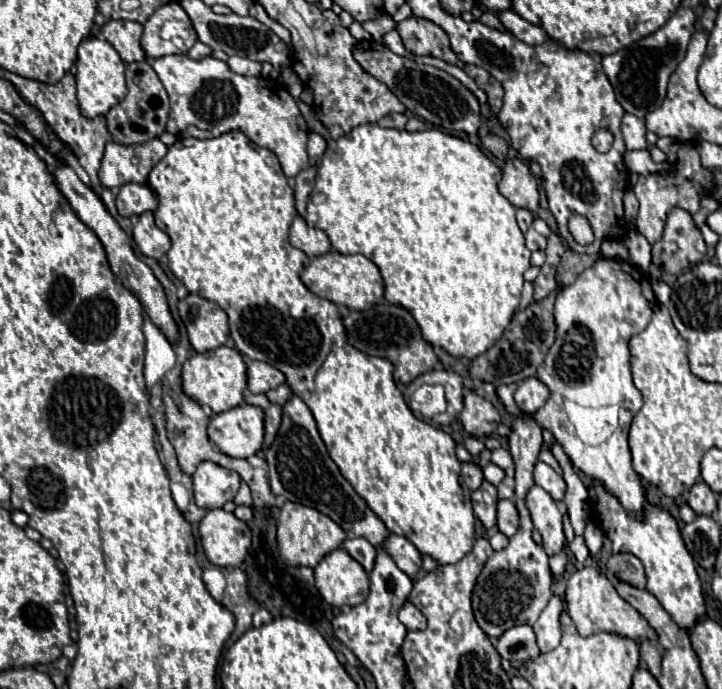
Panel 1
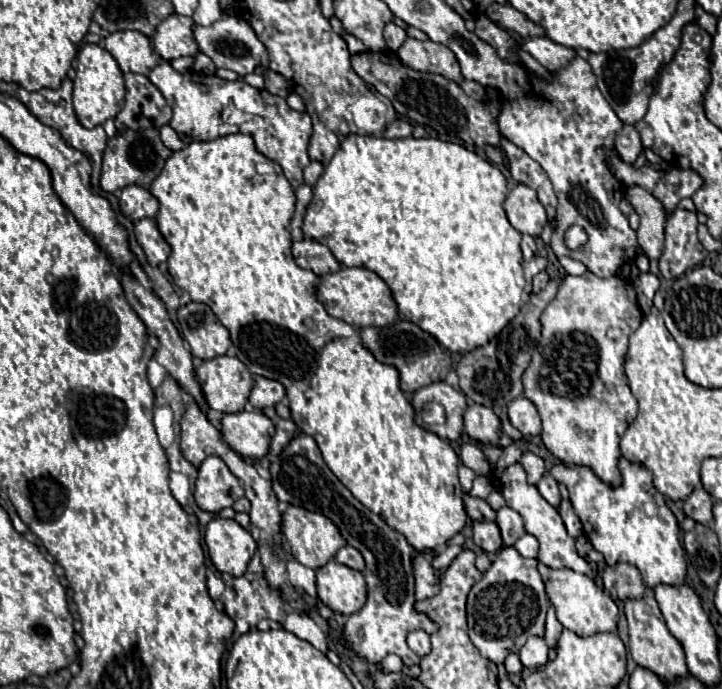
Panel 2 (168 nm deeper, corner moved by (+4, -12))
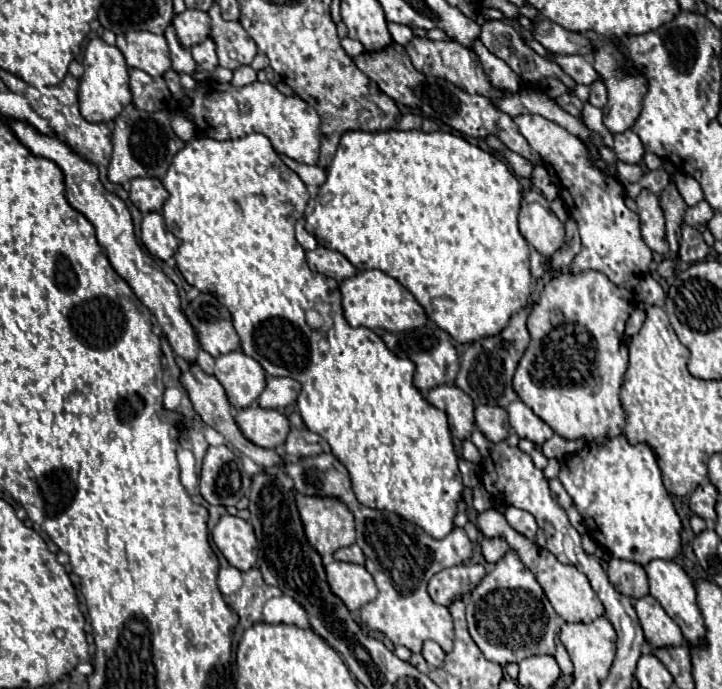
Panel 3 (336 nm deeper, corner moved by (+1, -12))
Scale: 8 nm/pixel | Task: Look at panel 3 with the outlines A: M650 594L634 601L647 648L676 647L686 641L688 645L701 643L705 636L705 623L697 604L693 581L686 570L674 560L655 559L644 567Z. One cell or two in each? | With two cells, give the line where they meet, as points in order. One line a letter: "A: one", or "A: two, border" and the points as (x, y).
A: two, border (650, 594), (678, 625), (684, 640)

